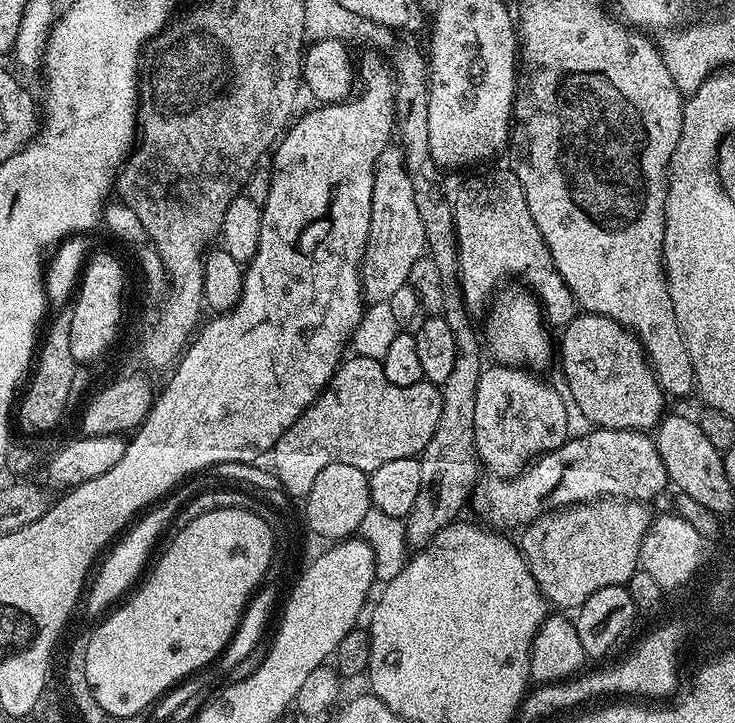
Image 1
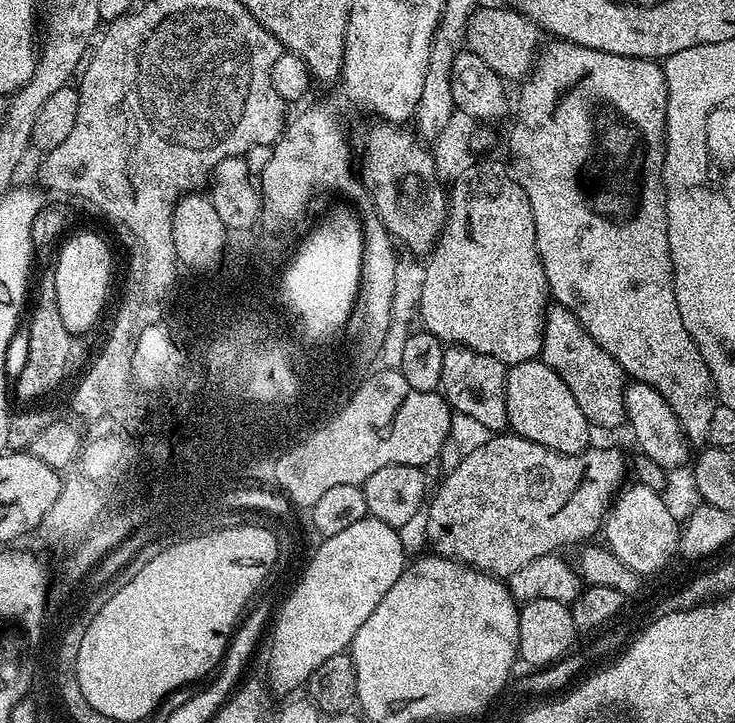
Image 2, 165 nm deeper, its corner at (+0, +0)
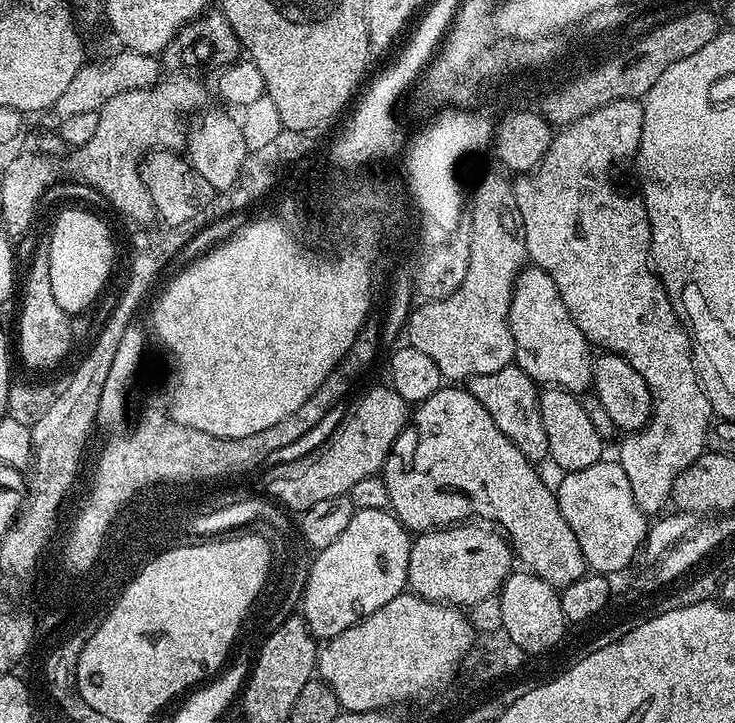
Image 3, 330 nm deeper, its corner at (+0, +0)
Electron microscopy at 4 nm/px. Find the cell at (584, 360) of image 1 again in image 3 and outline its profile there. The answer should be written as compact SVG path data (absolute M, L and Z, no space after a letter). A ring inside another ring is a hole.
M535 266L521 271L512 287L508 325L514 338L515 367L521 368L537 385L555 386L573 394L587 393L592 388L593 349L570 318L550 274Z

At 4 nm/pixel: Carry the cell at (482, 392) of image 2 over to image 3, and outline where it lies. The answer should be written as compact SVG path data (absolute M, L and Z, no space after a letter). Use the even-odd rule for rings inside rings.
M509 366L502 370L494 370L494 374L482 374L474 376L467 381L467 390L486 406L490 418L494 418L494 426L522 450L522 454L527 460L539 462L547 461L548 443L546 442L546 430L542 426L540 417L540 397L538 395L538 385L535 380L531 380L521 368Z

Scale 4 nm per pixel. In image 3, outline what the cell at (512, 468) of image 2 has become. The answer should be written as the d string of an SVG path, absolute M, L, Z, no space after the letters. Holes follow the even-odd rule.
M461 522L431 532L421 532L412 540L408 588L423 600L468 610L482 602L482 598L497 595L505 578L511 576L513 571L514 553L491 527L480 522Z

